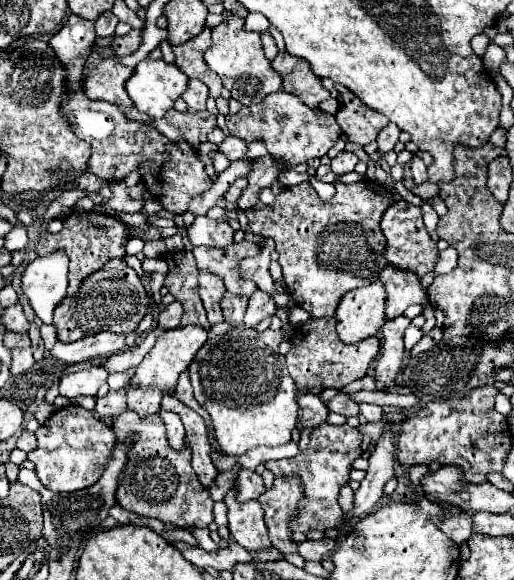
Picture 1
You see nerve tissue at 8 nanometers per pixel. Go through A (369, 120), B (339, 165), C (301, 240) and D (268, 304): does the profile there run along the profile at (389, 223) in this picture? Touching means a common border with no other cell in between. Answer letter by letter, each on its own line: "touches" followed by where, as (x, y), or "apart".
A: apart
B: apart
C: touches (383, 233)
D: apart

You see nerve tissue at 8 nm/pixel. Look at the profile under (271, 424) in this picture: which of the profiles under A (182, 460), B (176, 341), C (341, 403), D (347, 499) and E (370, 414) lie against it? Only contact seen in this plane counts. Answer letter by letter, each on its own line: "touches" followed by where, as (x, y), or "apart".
A: apart
B: touches (197, 352)
C: apart
D: apart
E: apart

